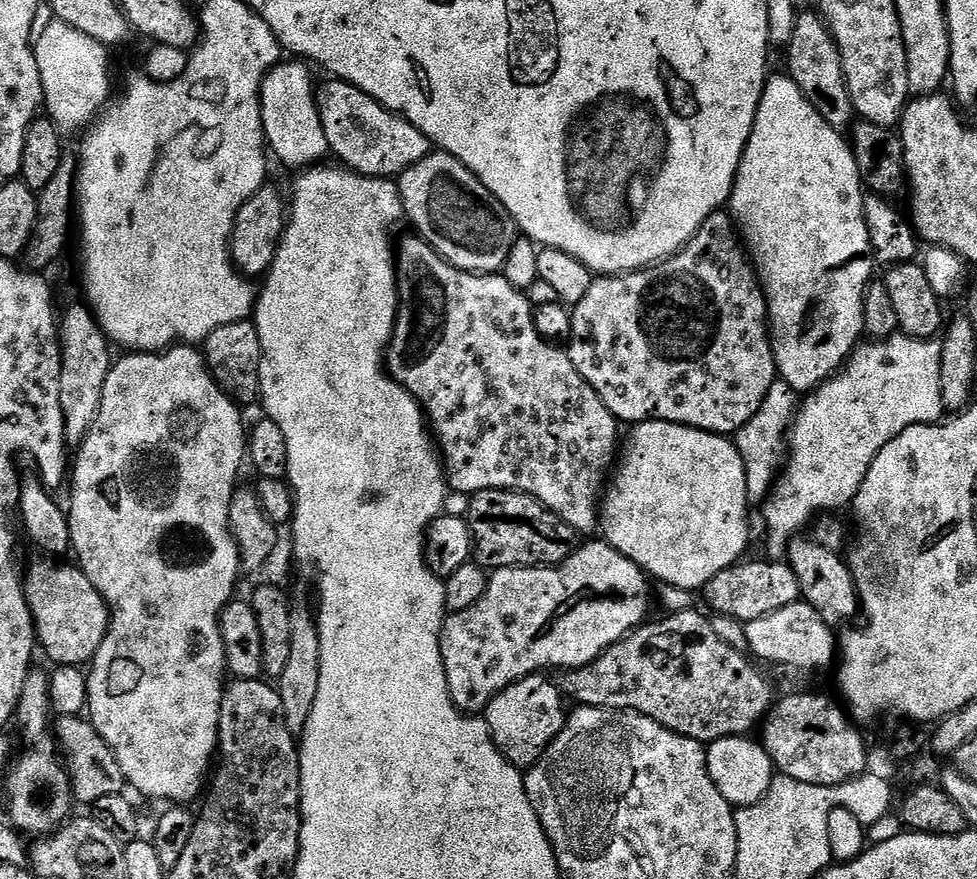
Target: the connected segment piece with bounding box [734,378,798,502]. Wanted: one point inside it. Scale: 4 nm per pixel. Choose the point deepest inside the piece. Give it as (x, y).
(762, 442)

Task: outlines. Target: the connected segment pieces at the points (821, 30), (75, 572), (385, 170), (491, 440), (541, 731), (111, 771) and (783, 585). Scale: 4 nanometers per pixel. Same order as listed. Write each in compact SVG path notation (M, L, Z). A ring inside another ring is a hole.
M801 11L796 18L796 28L792 31L792 41L786 46L788 52L787 75L806 94L806 98L837 130L844 130L853 123L854 109L848 93L848 83L844 77L844 67L840 50L836 46L832 33L825 21L815 11Z
M52 558L36 560L22 576L26 602L32 611L32 621L36 627L36 639L42 652L45 652L56 666L91 665L98 654L98 646L108 634L111 612L102 594L86 578L75 563L57 562Z
M328 78L324 85L321 83L316 90L316 105L331 155L336 155L341 165L362 176L399 177L401 172L422 162L422 158L426 158L433 151L432 141L422 134L422 130L418 130L409 120L396 115L389 108L383 108L377 100L370 98L361 88L354 87L347 80Z
M416 234L411 235L406 237L401 244L399 241L398 251L394 256L400 293L400 310L396 331L392 333L392 340L388 343L386 371L392 379L398 381L406 391L411 393L423 408L431 431L434 433L439 455L442 457L449 489L453 493L468 492L467 494L495 488L501 488L507 492L522 492L526 496L532 496L539 504L545 504L581 537L591 537L588 535L595 528L597 531L598 521L602 516L602 497L606 491L606 481L618 460L616 439L620 436L621 425L616 416L610 414L610 410L606 410L602 398L598 398L592 385L587 384L582 374L578 374L567 351L540 336L536 328L534 306L532 308L531 302L524 297L527 295L521 289L514 287L503 274L468 272L456 264L451 264L449 260L437 254L436 249L427 240Z
M547 675L527 676L502 690L488 703L482 718L488 723L490 734L498 750L515 768L533 768L542 754L558 738L566 719L565 697L559 687L547 680Z
M83 715L61 716L55 721L54 735L58 747L72 773L72 795L75 803L95 806L98 798L106 798L106 794L121 794L125 791L126 781L122 774L122 766L118 766L118 758L114 758L114 750L94 730L91 720Z
M748 558L724 568L704 584L702 595L716 616L728 616L743 625L749 624L754 618L774 614L774 610L782 610L782 606L790 606L801 599L798 574L794 574L786 562L773 562L767 558Z

